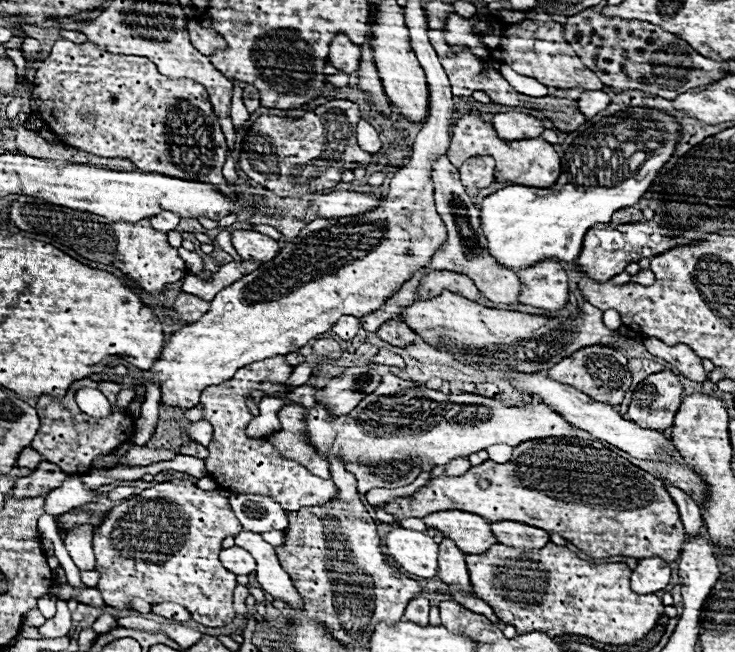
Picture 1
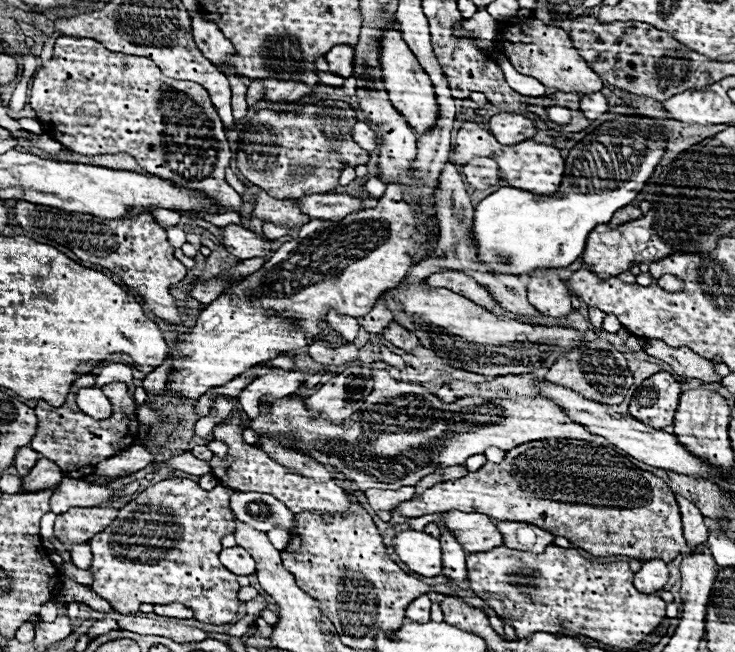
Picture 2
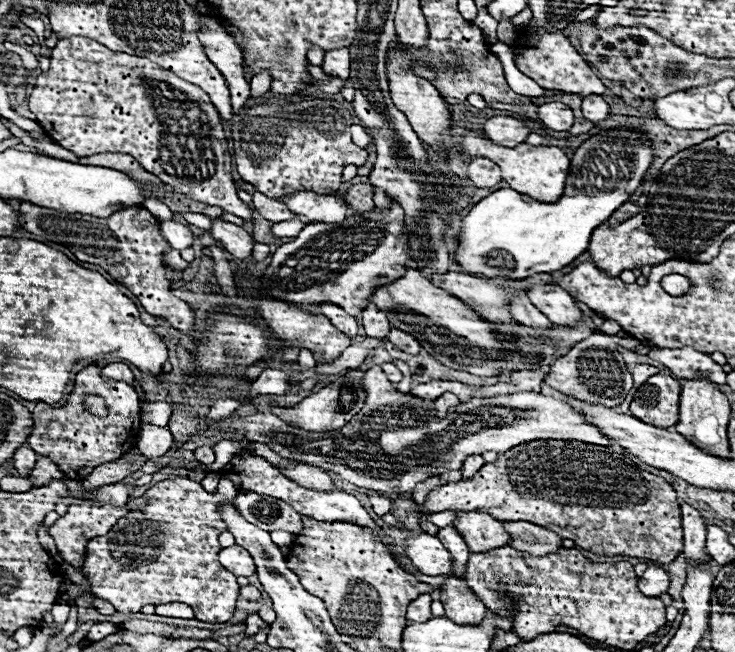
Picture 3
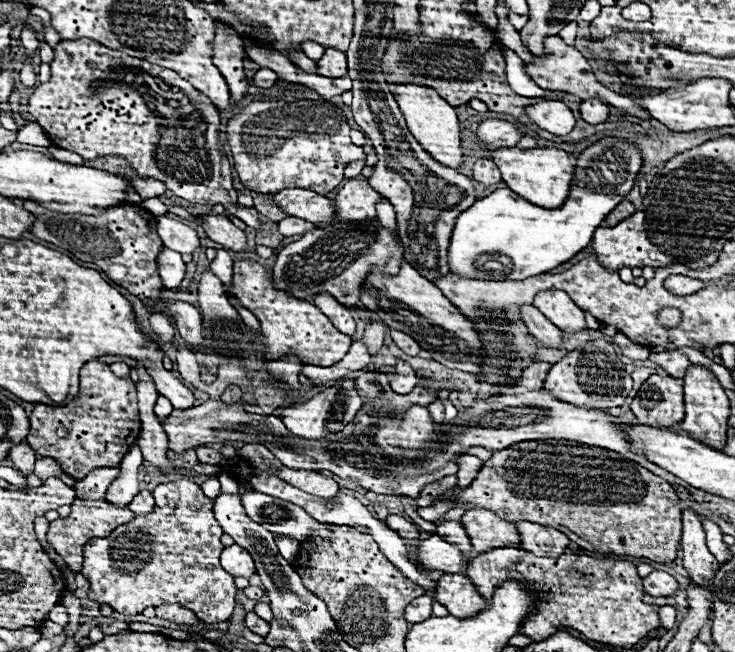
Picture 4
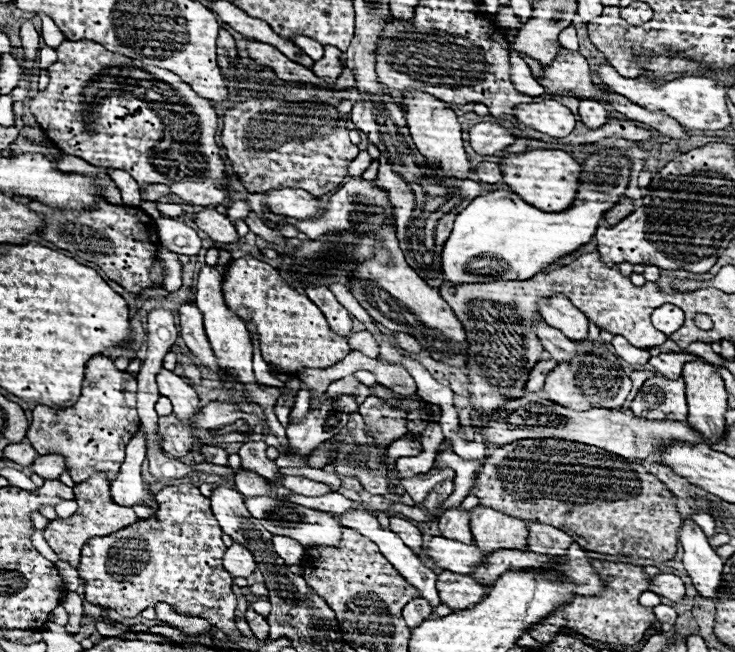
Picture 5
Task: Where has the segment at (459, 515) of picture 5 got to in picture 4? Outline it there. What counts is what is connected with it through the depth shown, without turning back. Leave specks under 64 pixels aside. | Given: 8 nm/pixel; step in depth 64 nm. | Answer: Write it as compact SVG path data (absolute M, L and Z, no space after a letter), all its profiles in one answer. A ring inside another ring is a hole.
M444 522L444 524L440 524L440 526L438 526L436 534L438 534L438 536L442 536L444 540L450 540L452 544L460 544L460 546L470 542L460 522Z

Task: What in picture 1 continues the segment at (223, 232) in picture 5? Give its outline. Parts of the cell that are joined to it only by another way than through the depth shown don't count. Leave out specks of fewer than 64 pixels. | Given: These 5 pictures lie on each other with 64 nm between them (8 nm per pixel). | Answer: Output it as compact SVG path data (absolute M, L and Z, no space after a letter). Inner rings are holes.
M234 230L232 232L232 244L236 252L242 256L242 260L248 262L266 262L272 260L278 252L278 242L270 236L264 236L260 232L252 230Z

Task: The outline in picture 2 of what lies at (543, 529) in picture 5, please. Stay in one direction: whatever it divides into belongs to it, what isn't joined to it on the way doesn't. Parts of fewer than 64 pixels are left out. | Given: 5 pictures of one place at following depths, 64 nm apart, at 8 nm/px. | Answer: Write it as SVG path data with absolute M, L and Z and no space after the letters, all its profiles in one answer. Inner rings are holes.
M498 522L496 528L504 536L504 544L508 548L518 548L524 552L540 554L546 550L546 546L554 544L554 536L534 524L526 522Z

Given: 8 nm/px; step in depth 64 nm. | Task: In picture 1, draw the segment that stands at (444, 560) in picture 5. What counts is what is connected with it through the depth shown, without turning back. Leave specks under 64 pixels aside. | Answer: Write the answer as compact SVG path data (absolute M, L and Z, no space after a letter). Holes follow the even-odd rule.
M396 528L386 536L386 550L404 570L420 578L436 576L438 544L426 532Z

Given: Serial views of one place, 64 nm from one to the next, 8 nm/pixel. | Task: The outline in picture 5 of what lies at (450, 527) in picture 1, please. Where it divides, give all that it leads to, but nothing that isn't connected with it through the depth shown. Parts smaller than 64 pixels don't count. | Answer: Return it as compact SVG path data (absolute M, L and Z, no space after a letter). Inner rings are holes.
M476 506L470 510L470 530L474 542L482 552L498 548L524 548L526 550L526 522L496 512L492 508Z

